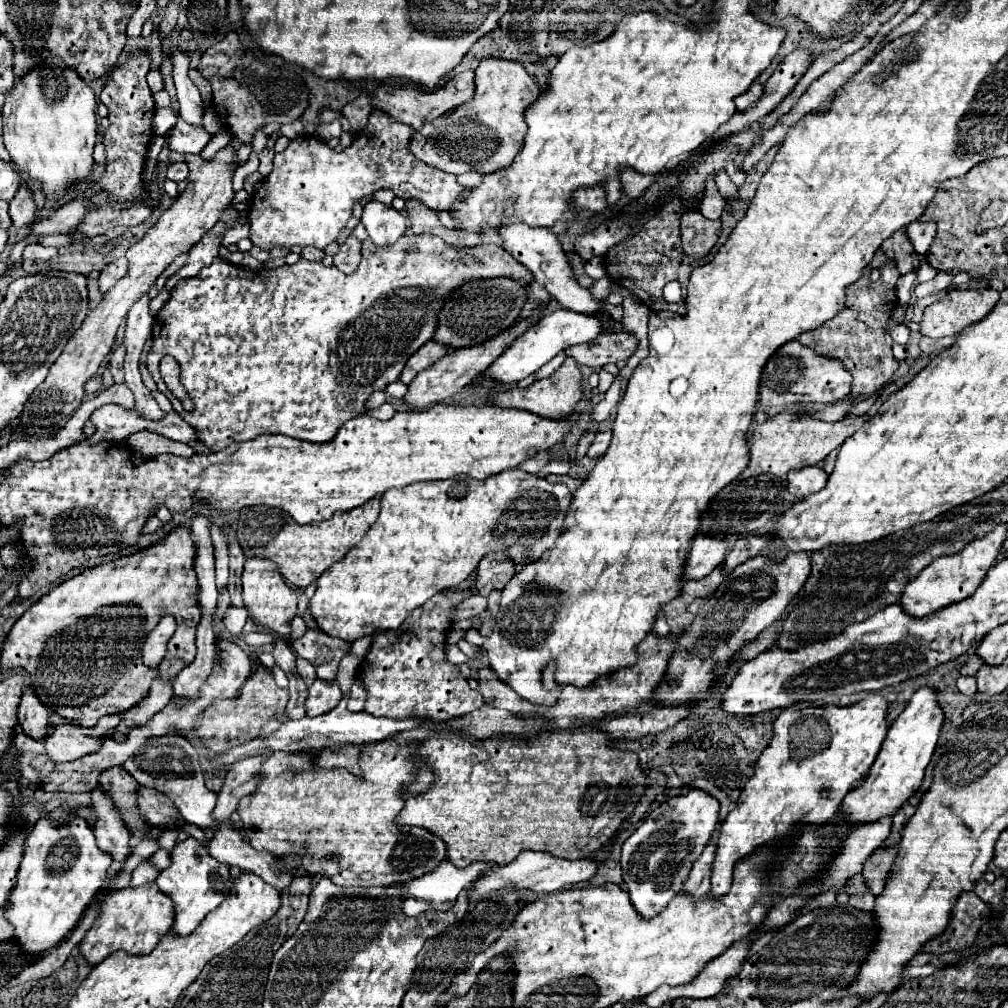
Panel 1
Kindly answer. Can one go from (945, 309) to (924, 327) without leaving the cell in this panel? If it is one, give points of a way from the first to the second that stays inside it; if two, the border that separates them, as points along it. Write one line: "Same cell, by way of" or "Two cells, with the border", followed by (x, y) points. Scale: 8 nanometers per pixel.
Same cell, by way of (931, 315)

